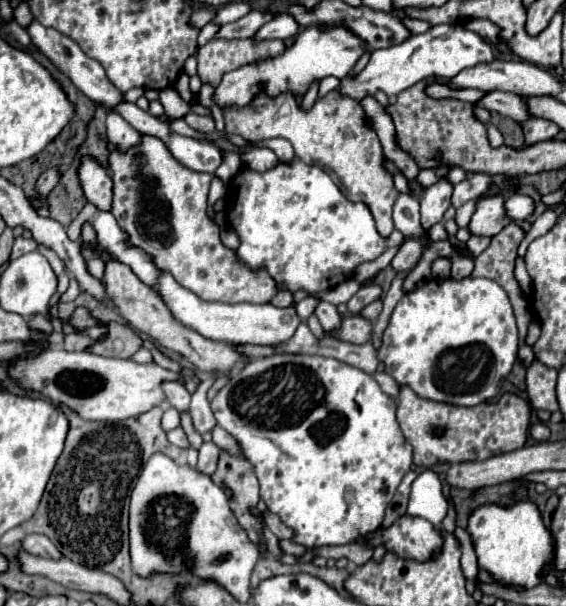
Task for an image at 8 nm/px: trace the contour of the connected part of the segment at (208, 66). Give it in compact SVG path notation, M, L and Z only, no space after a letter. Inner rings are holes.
M210 39L204 47L200 47L198 61L198 77L202 83L210 83L218 87L224 73L234 71L248 63L258 63L264 59L272 59L284 53L286 45L280 39Z

